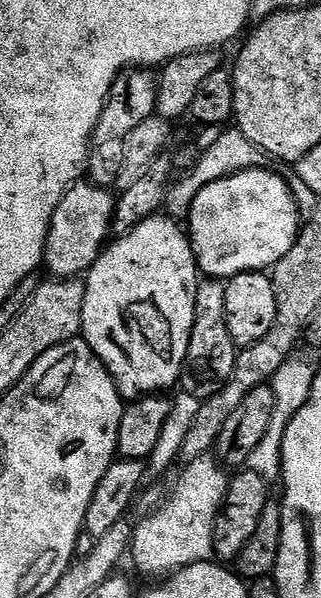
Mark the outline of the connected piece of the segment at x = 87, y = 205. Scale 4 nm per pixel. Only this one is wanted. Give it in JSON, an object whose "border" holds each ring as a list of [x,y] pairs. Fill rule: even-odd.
{"border":[[[78,181],[69,188],[63,201],[59,201],[49,226],[43,256],[44,270],[49,270],[52,278],[81,277],[93,266],[113,231],[113,193],[110,188],[99,187],[92,181]]]}

